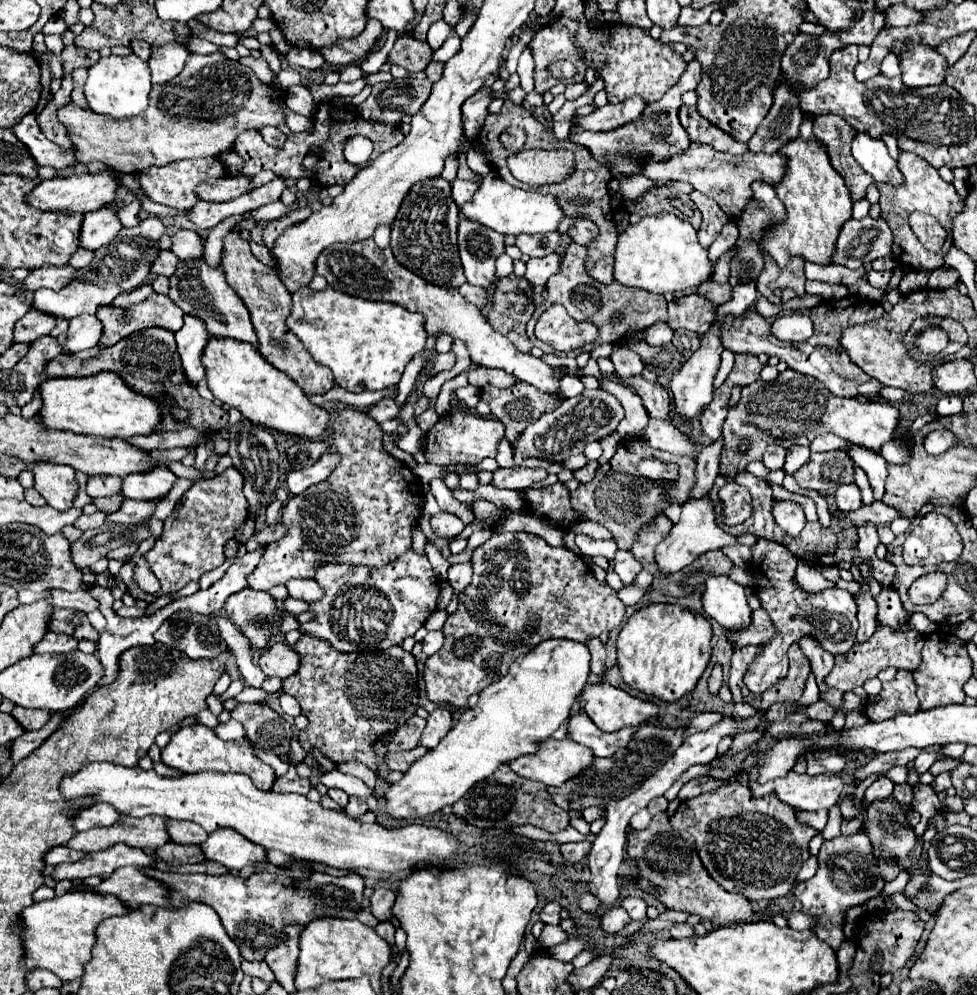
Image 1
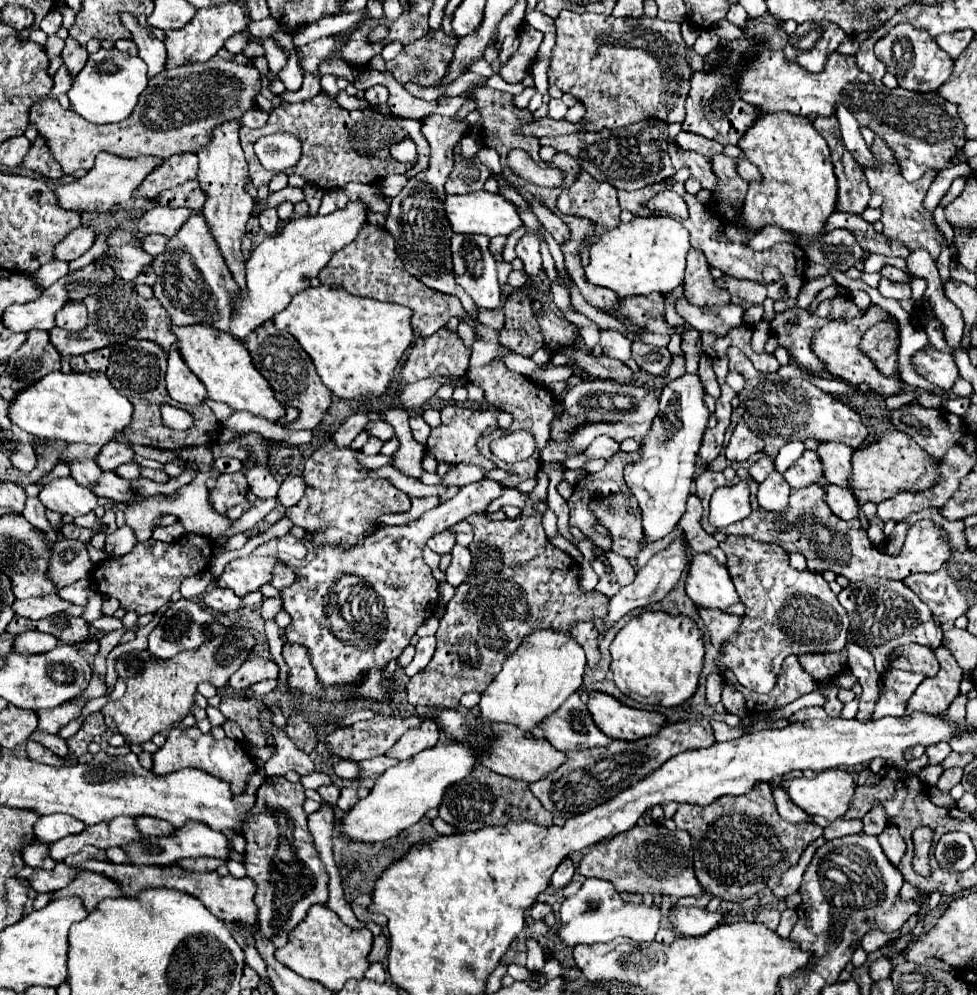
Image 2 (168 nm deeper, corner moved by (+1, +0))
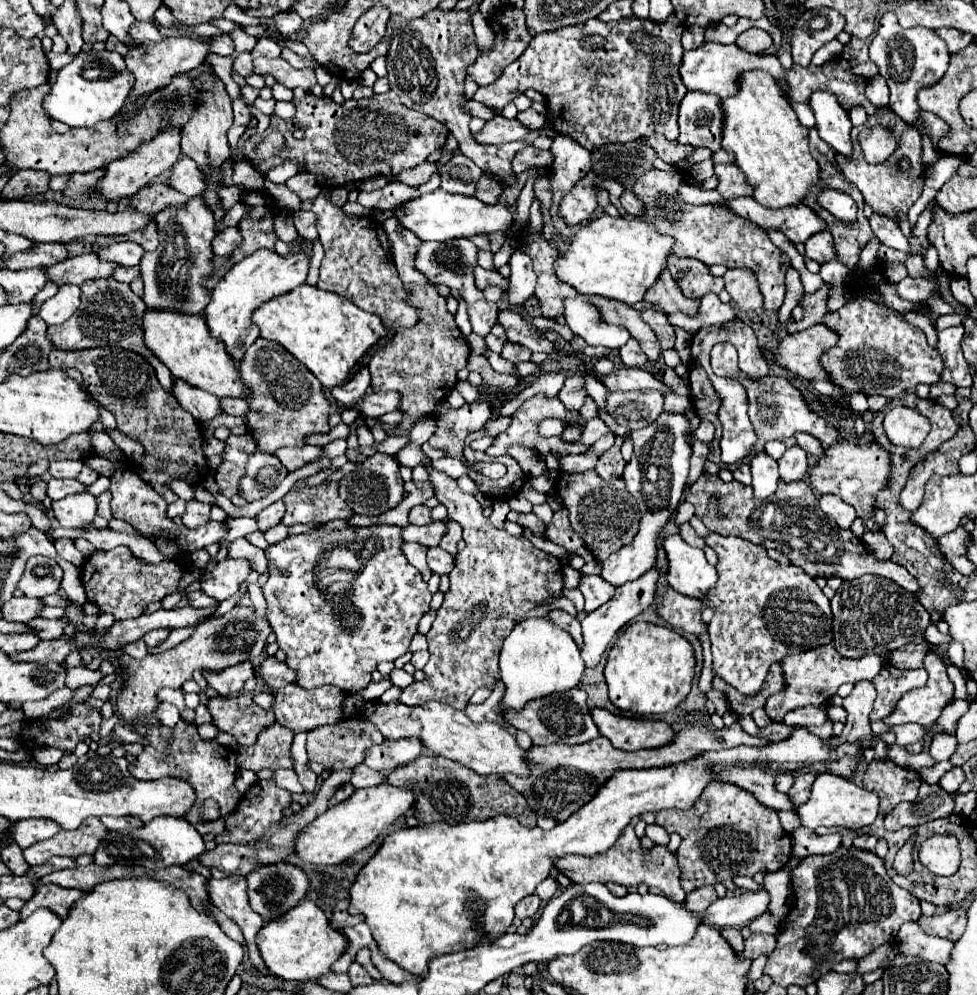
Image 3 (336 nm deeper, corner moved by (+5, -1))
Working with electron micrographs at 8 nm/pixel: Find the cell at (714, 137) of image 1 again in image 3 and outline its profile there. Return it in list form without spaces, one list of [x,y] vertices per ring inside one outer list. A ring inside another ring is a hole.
[[[660,133],[646,137],[646,143],[652,145],[656,149],[658,157],[664,159],[666,163],[676,163],[678,159],[686,159],[686,157],[694,155],[694,151],[696,151],[696,147],[692,147],[692,145],[682,145],[678,141],[666,141],[666,137],[662,137]]]

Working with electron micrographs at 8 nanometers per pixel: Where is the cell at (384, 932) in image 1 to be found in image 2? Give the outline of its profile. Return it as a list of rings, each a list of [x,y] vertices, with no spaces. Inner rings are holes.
[[[376,936],[374,938],[374,944],[372,944],[372,950],[370,950],[370,964],[374,962],[382,962],[386,958],[386,952],[388,952],[388,942],[386,942],[386,936]]]

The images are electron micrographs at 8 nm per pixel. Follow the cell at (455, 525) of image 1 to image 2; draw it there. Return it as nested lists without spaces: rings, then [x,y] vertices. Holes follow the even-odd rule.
[[[448,530],[436,534],[432,540],[428,540],[428,548],[434,550],[436,554],[440,554],[440,556],[442,554],[450,554],[454,544],[456,544],[456,536],[452,532],[448,532]]]

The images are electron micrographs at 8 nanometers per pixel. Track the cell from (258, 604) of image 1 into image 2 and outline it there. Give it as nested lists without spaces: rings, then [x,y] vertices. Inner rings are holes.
[[[214,588],[214,590],[206,592],[202,602],[206,608],[212,608],[214,612],[222,612],[222,614],[238,612],[242,606],[242,598],[238,598],[230,590],[222,590],[222,588]]]

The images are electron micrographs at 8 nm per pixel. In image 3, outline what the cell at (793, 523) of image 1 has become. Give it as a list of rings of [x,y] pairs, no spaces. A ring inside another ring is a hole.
[[[758,453],[752,463],[752,487],[754,487],[754,497],[758,499],[770,499],[776,489],[778,489],[778,463],[766,455],[766,453]]]

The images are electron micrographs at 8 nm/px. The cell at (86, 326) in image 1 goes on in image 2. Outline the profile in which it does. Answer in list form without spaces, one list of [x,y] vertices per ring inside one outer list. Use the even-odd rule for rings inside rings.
[[[70,302],[60,312],[56,312],[56,326],[68,332],[80,332],[88,324],[88,314],[84,302]]]

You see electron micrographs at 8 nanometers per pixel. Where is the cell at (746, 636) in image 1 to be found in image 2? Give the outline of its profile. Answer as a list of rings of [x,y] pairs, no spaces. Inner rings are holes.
[[[696,606],[700,612],[700,618],[704,620],[706,628],[708,628],[708,638],[714,644],[716,650],[722,648],[722,642],[726,638],[730,638],[732,634],[738,632],[738,624],[740,624],[740,616],[732,616],[732,614],[724,614],[720,610],[712,610],[712,608],[702,608]]]

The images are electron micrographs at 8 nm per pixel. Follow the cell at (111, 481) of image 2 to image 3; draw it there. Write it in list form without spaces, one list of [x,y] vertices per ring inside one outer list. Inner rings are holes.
[[[50,479],[48,481],[48,497],[52,501],[62,499],[66,495],[74,495],[74,493],[86,493],[88,485],[76,481],[76,479]]]

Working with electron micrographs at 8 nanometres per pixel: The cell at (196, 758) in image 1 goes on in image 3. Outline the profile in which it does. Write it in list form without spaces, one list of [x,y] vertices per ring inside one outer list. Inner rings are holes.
[[[178,721],[178,725],[174,729],[164,727],[164,725],[140,725],[138,727],[140,733],[144,733],[148,737],[148,741],[144,743],[144,751],[136,757],[136,763],[130,765],[130,773],[136,779],[162,779],[162,777],[182,777],[186,781],[190,781],[198,793],[198,809],[194,807],[186,819],[196,825],[196,829],[206,835],[206,833],[222,833],[224,831],[224,817],[238,805],[240,801],[240,793],[234,785],[236,773],[238,773],[238,763],[236,763],[236,753],[228,751],[224,747],[220,747],[214,739],[212,741],[204,741],[198,735],[198,727],[190,725],[186,721]],[[206,799],[214,799],[220,807],[220,817],[214,821],[206,821],[202,817],[202,805]]]

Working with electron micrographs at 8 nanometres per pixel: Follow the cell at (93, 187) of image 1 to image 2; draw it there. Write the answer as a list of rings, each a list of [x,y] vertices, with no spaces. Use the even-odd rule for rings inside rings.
[[[100,154],[94,168],[84,178],[56,188],[58,202],[62,208],[76,210],[76,212],[90,212],[90,214],[110,212],[116,204],[128,202],[134,196],[134,192],[140,188],[142,180],[160,164],[162,164],[162,160],[158,160],[154,156],[118,158],[118,156],[110,156],[110,154]]]

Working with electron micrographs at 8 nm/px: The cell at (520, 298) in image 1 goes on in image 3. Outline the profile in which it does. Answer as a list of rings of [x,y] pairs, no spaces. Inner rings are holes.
[[[506,341],[504,347],[502,347],[502,353],[500,353],[504,359],[512,361],[512,363],[522,363],[522,361],[528,361],[532,351],[526,349],[524,345],[518,345],[518,343],[512,343],[512,341]]]

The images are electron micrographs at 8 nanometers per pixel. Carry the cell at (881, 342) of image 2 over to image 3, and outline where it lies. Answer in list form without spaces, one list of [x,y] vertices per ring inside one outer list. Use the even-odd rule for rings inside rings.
[[[854,297],[842,309],[832,311],[822,323],[840,335],[838,345],[822,355],[822,365],[830,371],[832,383],[840,385],[846,393],[858,391],[864,395],[896,397],[896,393],[914,389],[920,383],[934,385],[940,381],[944,361],[938,349],[926,343],[926,335],[918,327],[912,327],[900,313],[888,307],[874,305],[864,297]]]

